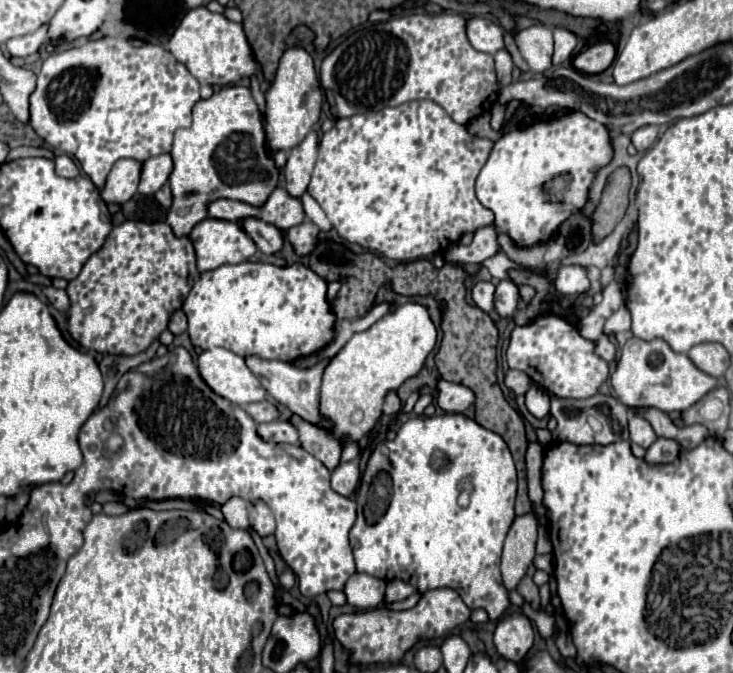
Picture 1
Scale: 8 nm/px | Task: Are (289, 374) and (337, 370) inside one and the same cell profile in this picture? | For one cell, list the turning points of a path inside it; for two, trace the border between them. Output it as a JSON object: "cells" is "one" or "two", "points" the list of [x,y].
{"cells":"two","points":[[331,359],[323,373],[319,393],[319,409],[321,409],[323,417],[333,421],[333,434]]}

